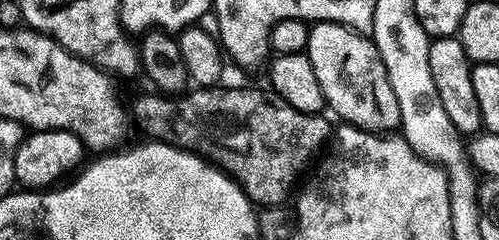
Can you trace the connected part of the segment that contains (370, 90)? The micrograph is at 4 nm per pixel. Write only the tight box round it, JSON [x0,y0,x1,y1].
[306,22,399,134]

